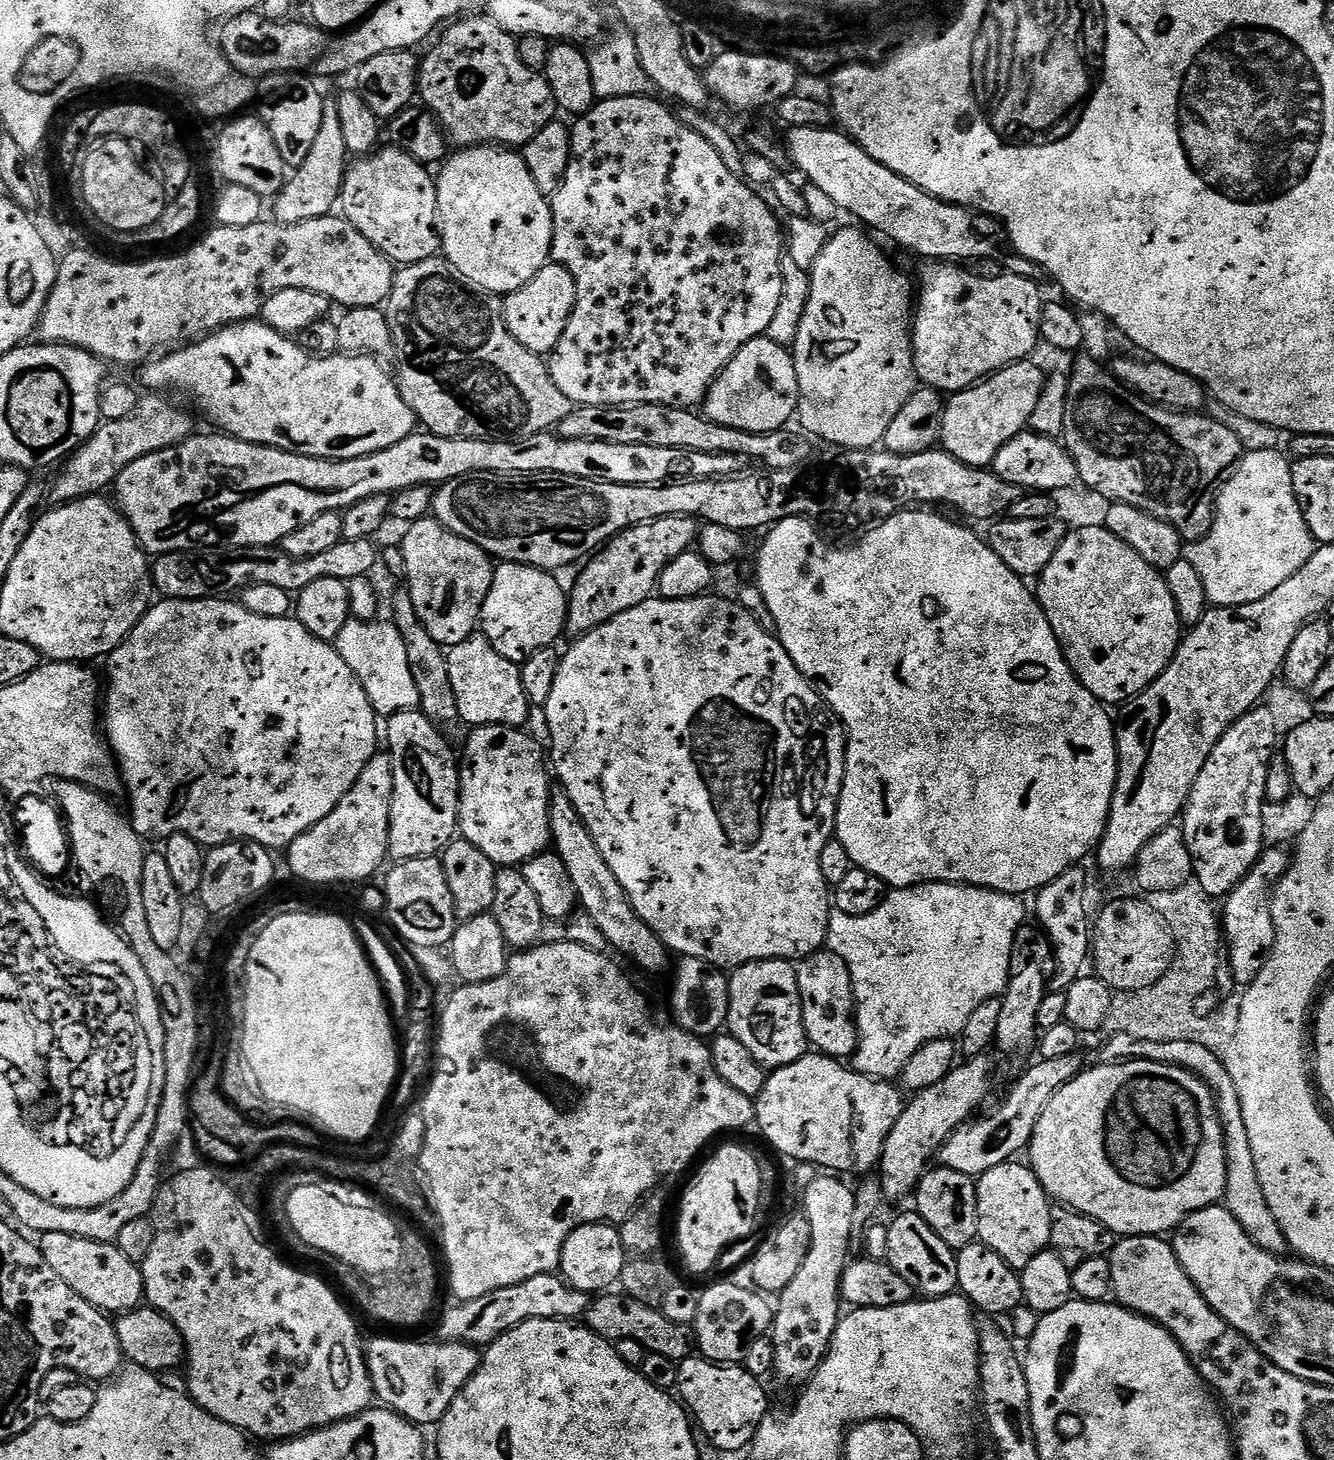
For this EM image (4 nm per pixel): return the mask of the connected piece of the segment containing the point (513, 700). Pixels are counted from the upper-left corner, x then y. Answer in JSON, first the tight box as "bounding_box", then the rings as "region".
{"bounding_box":[447,634,530,728],"region":[[[473,634],[466,642],[458,642],[458,646],[447,649],[448,669],[450,670],[450,686],[454,686],[454,698],[458,702],[458,714],[463,723],[481,728],[487,724],[505,724],[511,728],[524,728],[527,725],[530,705],[526,698],[526,690],[522,686],[521,665],[510,658],[502,658],[498,650],[483,634]]]}

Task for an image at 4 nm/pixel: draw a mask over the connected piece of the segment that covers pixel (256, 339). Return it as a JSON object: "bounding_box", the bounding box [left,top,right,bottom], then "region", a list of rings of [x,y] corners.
{"bounding_box":[139,319,418,460],"region":[[[259,319],[244,320],[241,324],[231,324],[229,328],[222,328],[219,332],[212,332],[190,344],[185,344],[183,348],[177,348],[153,359],[139,369],[139,383],[145,384],[145,389],[156,394],[173,394],[172,392],[189,392],[196,399],[198,405],[214,423],[219,431],[226,436],[233,436],[235,440],[241,440],[247,444],[261,444],[263,448],[280,448],[283,452],[293,452],[299,456],[313,456],[319,460],[353,460],[362,458],[366,454],[374,454],[402,442],[408,436],[417,431],[418,421],[414,410],[406,406],[406,402],[400,393],[399,383],[395,379],[388,377],[388,372],[383,368],[379,359],[371,356],[359,354],[333,354],[333,355],[313,355],[291,336],[284,336],[278,330],[274,330],[269,324],[261,322]]]}

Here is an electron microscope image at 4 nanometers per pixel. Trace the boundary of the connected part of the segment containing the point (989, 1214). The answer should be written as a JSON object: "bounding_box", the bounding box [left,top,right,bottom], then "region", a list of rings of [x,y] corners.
{"bounding_box":[976,1162,1054,1270],"region":[[[1009,1162],[986,1170],[976,1180],[976,1205],[978,1214],[978,1240],[1002,1262],[1011,1268],[1023,1270],[1030,1266],[1038,1254],[1050,1248],[1050,1218],[1054,1207],[1053,1201],[1044,1193],[1044,1187],[1038,1182],[1027,1163]]]}

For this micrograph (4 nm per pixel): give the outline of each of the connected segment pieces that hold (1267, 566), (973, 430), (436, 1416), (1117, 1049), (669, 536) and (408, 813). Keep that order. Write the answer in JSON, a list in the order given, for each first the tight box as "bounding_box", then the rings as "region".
[{"bounding_box":[1183,448,1318,608],"region":[[[1260,448],[1257,452],[1245,451],[1240,467],[1232,473],[1216,497],[1216,514],[1212,517],[1212,528],[1200,540],[1193,540],[1185,547],[1183,559],[1198,570],[1202,577],[1202,586],[1206,586],[1206,598],[1209,605],[1218,608],[1237,608],[1266,594],[1278,590],[1286,578],[1294,578],[1302,566],[1316,551],[1318,545],[1312,539],[1310,526],[1298,506],[1292,481],[1292,464],[1289,457],[1275,452],[1272,448]]]},{"bounding_box":[940,359,1046,468],"region":[[[1027,359],[1019,364],[1009,364],[988,379],[955,393],[944,406],[940,427],[943,451],[975,468],[991,466],[998,450],[1028,428],[1030,414],[1034,414],[1034,406],[1038,406],[1046,372],[1032,363],[1031,359]]]},{"bounding_box":[366,1336,482,1426],"region":[[[376,1336],[366,1344],[368,1377],[372,1380],[375,1399],[417,1426],[439,1425],[482,1359],[481,1353],[471,1344],[435,1343],[419,1344],[416,1340]]]},{"bounding_box":[1099,1032,1289,1256],"region":[[[1112,1032],[1100,1048],[1099,1063],[1118,1064],[1125,1060],[1145,1060],[1169,1064],[1194,1073],[1199,1080],[1212,1091],[1216,1100],[1216,1113],[1224,1135],[1226,1150],[1226,1190],[1222,1201],[1223,1207],[1238,1218],[1238,1226],[1250,1234],[1250,1238],[1262,1250],[1275,1256],[1283,1256],[1289,1251],[1286,1234],[1282,1234],[1282,1226],[1278,1226],[1278,1218],[1274,1218],[1274,1210],[1270,1210],[1270,1202],[1266,1202],[1266,1194],[1262,1190],[1262,1182],[1258,1182],[1258,1165],[1254,1163],[1254,1150],[1250,1147],[1250,1134],[1246,1134],[1246,1118],[1242,1118],[1242,1098],[1238,1098],[1238,1090],[1234,1087],[1234,1078],[1230,1078],[1230,1070],[1226,1070],[1224,1057],[1218,1057],[1209,1047],[1197,1042],[1152,1042],[1138,1041],[1127,1034]]]},{"bounding_box":[567,516,698,634],"region":[[[667,516],[666,518],[658,518],[650,524],[635,524],[635,526],[627,528],[624,532],[617,532],[607,544],[603,545],[579,569],[579,571],[581,570],[580,577],[573,582],[572,588],[570,584],[570,591],[567,593],[567,631],[569,633],[572,632],[572,634],[589,632],[605,624],[607,620],[613,620],[618,614],[622,614],[642,602],[653,599],[654,593],[656,592],[656,583],[662,574],[662,570],[670,561],[678,558],[678,554],[689,551],[697,543],[697,540],[698,524],[690,516]]]},{"bounding_box":[387,710,460,861],"region":[[[419,710],[399,712],[387,721],[387,751],[394,766],[394,794],[390,806],[390,834],[388,835],[388,854],[393,861],[413,860],[427,856],[439,857],[452,843],[458,832],[460,818],[460,769],[458,756],[452,753],[450,745],[444,741],[439,727],[431,724]]]}]

